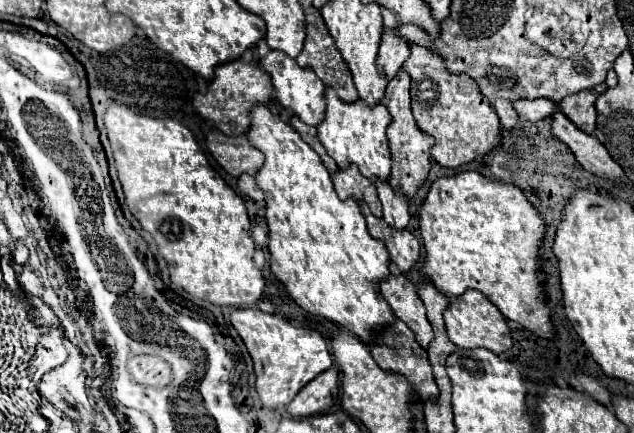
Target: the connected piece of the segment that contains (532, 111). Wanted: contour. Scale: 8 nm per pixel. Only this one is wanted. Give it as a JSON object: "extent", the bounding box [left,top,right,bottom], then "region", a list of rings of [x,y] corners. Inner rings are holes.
{"extent":[513,98,557,120],"region":[[[537,98],[537,100],[515,100],[513,108],[525,120],[541,120],[541,118],[551,116],[555,112],[557,104],[553,104],[551,100]]]}

